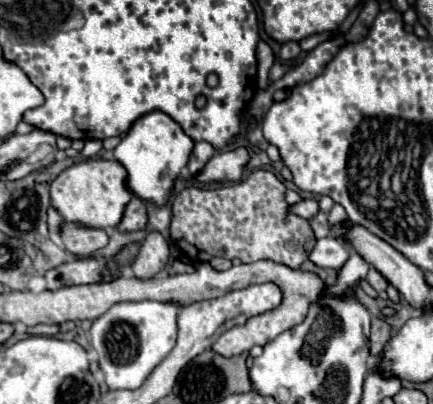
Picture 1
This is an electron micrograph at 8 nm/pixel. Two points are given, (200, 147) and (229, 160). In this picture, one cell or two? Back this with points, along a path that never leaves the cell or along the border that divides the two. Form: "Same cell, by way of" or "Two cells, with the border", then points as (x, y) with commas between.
Two cells, with the border (195, 177), (196, 175), (198, 175), (198, 173), (202, 172), (202, 169), (205, 168), (207, 162), (209, 162), (209, 160), (217, 152)

